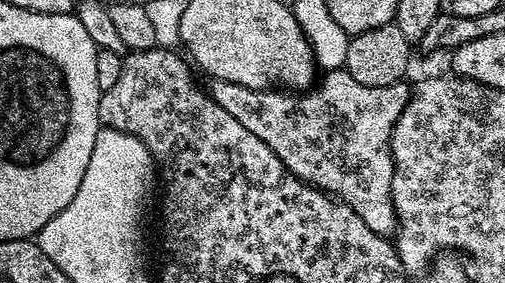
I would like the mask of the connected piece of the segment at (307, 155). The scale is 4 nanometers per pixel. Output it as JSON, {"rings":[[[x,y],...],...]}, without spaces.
{"rings":[[[346,70],[325,72],[309,89],[295,93],[290,89],[248,89],[232,81],[215,79],[209,84],[210,96],[248,129],[256,133],[272,153],[280,159],[295,177],[320,188],[327,195],[342,200],[372,229],[372,233],[393,236],[398,229],[396,209],[392,205],[392,173],[394,162],[390,152],[392,129],[404,113],[404,105],[410,99],[411,88],[405,82],[373,87],[360,85]]]}

